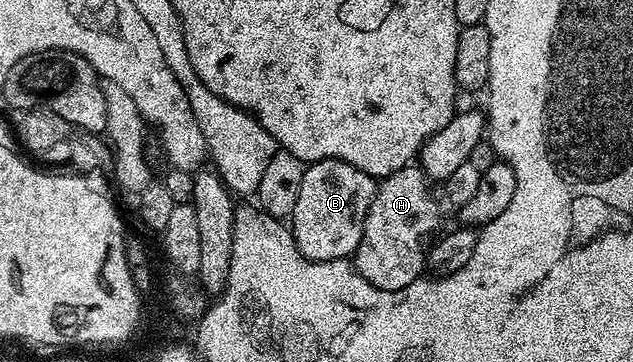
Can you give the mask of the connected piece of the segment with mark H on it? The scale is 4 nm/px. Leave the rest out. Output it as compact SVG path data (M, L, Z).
M417 164L399 168L399 172L380 179L363 224L359 248L351 255L353 269L363 280L375 284L375 288L402 290L426 273L427 244L432 243L442 229L441 206L433 199L429 186L430 179Z

